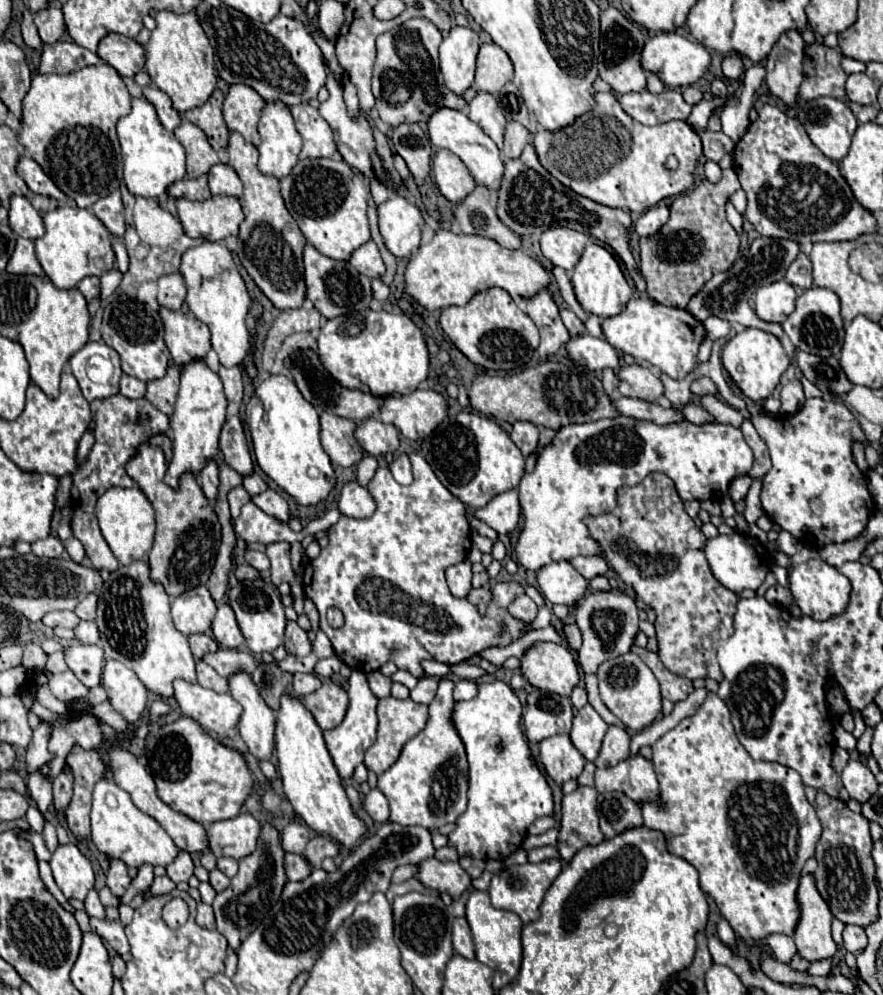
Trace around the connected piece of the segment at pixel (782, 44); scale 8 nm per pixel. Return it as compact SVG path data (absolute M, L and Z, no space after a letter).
M797 30L785 32L767 56L767 76L771 96L781 100L785 106L795 106L799 86L803 82L803 54L805 42Z

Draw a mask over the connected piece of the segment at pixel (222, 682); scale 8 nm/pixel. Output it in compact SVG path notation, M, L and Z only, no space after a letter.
M197 660L197 682L203 688L215 690L215 692L229 692L229 684L227 678L219 676L209 664L205 664L203 660Z

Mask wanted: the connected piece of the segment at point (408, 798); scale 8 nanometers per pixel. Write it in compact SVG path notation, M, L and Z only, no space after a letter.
M441 678L437 696L429 704L427 726L405 744L399 760L377 778L377 787L391 806L389 820L395 824L437 830L447 822L455 822L467 808L467 758L463 742L451 724L451 694L453 682Z

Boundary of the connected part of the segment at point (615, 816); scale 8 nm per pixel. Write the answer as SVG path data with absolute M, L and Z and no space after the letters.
M607 792L601 796L599 804L599 824L603 836L613 838L627 828L643 824L641 806L637 802L631 802L631 798L627 798L625 794Z

